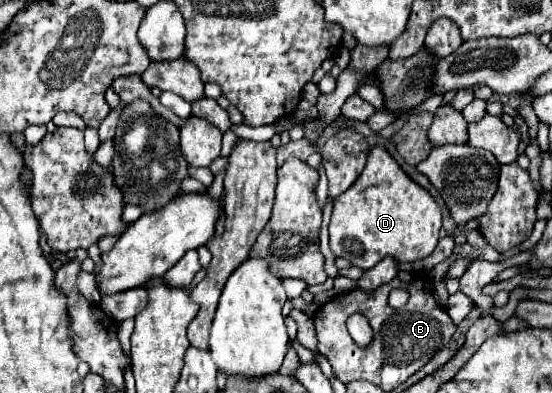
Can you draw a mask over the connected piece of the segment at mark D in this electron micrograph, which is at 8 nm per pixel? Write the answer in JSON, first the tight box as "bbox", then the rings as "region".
{"bbox":[329,145,441,269],"region":[[[377,145],[357,181],[333,201],[329,247],[335,257],[343,257],[361,269],[375,267],[387,255],[401,263],[413,263],[433,253],[439,229],[441,209],[437,201],[397,165],[385,147]]]}

